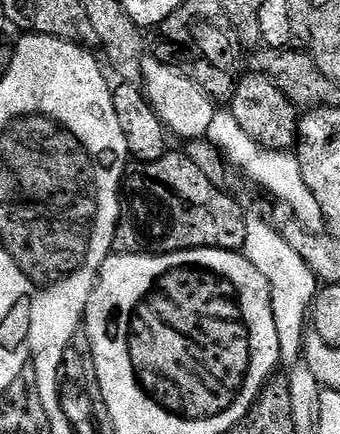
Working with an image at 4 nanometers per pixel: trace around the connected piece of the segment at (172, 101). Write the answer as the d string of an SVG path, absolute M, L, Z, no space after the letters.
M155 53L145 54L142 61L142 90L148 98L148 104L158 113L165 128L173 136L183 141L200 141L210 129L210 121L214 121L218 110L211 95L206 94L196 82L184 74L179 66L158 61Z

